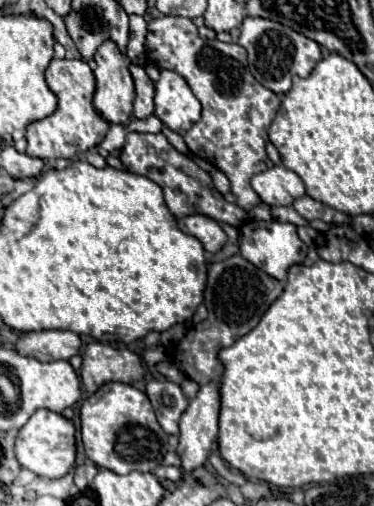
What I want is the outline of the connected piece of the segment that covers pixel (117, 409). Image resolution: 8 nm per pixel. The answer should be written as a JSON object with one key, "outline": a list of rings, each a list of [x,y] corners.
{"outline":[[[104,383],[80,405],[80,433],[86,455],[98,467],[114,473],[152,473],[168,451],[168,435],[158,425],[146,393],[126,383]]]}

